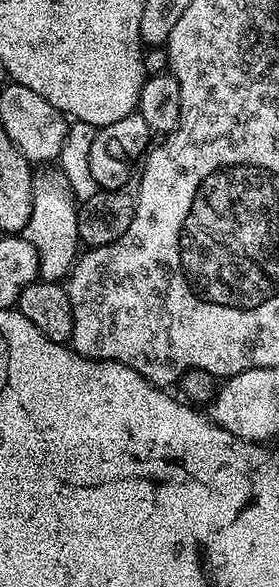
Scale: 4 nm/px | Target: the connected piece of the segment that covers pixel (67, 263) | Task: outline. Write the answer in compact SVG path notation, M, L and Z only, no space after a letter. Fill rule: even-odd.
M45 167L38 170L32 176L32 183L33 211L21 235L37 249L40 278L44 282L62 282L70 274L81 249L75 198L60 168Z

